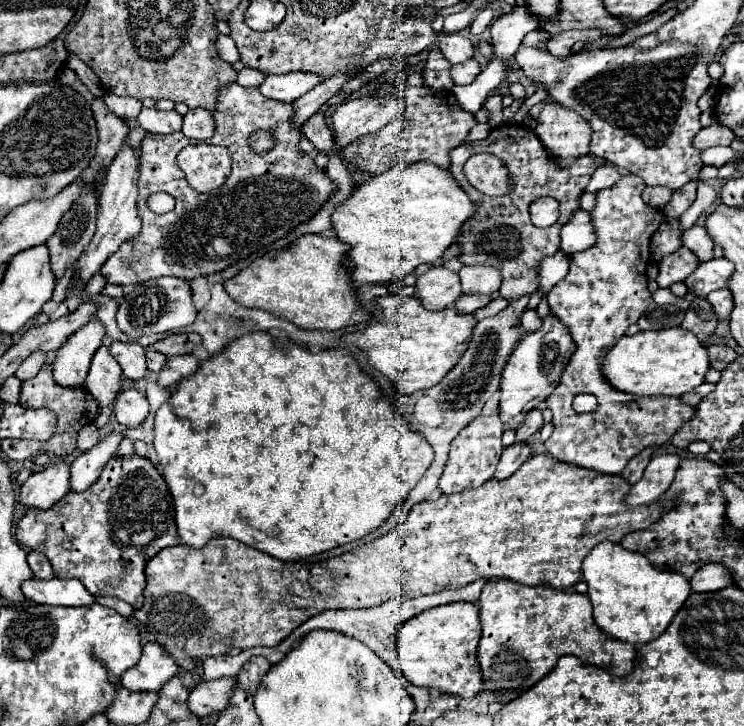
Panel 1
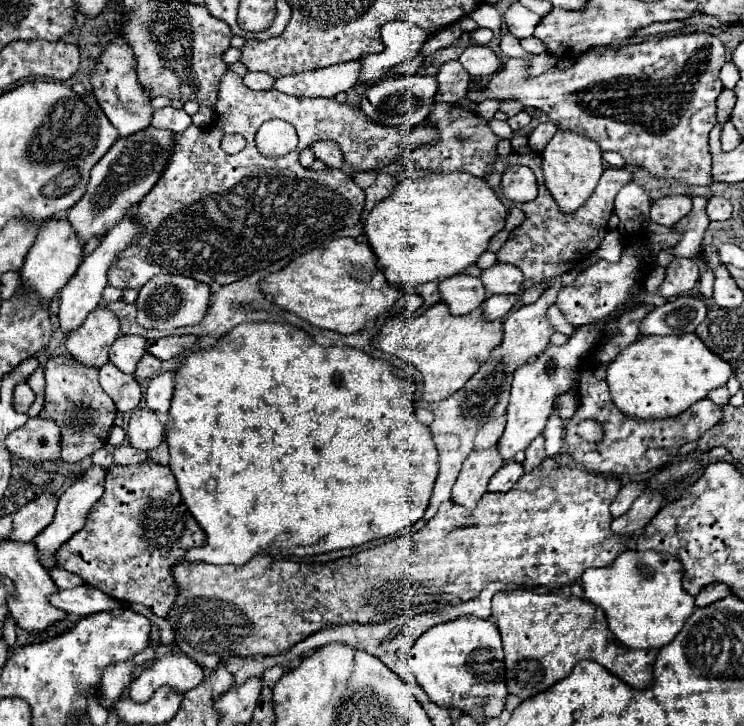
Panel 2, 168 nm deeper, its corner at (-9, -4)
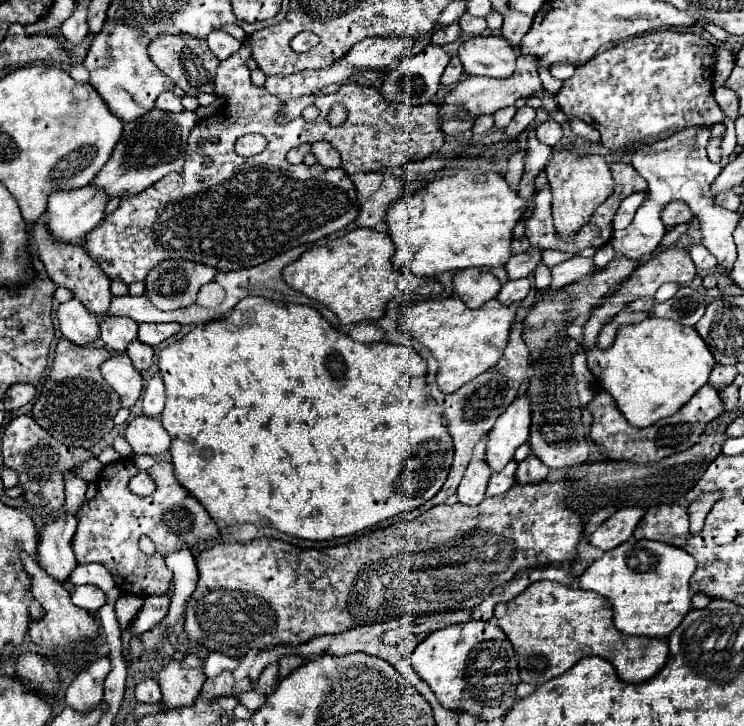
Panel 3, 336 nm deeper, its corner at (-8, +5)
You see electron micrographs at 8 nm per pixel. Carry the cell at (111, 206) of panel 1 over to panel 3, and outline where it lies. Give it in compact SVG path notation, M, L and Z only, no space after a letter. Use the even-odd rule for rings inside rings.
M71 297L67 303L61 303L57 309L59 329L65 339L75 345L83 345L99 339L99 321L91 315L77 297Z

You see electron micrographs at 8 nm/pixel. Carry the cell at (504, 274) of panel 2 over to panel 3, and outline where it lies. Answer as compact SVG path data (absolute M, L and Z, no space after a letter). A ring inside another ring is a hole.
M531 247L529 253L513 255L503 267L505 267L509 279L521 279L521 277L529 277L533 273L533 269L539 265L539 261L541 261L541 249Z

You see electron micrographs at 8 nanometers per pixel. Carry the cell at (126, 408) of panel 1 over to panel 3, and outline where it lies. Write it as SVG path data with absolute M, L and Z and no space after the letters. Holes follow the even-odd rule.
M139 415L125 427L125 439L133 447L133 453L159 455L169 449L171 437L159 419L149 415Z

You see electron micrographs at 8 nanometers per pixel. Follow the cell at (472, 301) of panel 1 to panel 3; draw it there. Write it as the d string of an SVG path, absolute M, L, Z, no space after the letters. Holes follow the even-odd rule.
M529 279L507 281L507 283L501 287L501 291L499 291L499 295L497 295L497 301L503 303L503 305L511 305L511 303L515 303L515 301L523 301L523 299L527 297L529 289L531 289Z

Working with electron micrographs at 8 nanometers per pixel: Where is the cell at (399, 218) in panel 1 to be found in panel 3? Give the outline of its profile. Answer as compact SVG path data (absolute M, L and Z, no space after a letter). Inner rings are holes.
M461 169L455 175L439 177L427 183L427 187L415 189L409 197L397 197L385 213L387 233L395 245L395 255L391 257L393 267L409 267L419 277L433 277L443 271L457 271L467 267L501 267L511 257L511 235L515 223L523 217L527 201L519 199L517 191L507 185L503 175L485 171L477 173L471 169Z

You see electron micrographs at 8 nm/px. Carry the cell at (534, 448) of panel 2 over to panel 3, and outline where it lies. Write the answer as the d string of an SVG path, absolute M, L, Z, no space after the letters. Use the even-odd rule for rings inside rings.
M529 453L517 467L517 483L537 483L547 479L547 473L549 469L533 453Z

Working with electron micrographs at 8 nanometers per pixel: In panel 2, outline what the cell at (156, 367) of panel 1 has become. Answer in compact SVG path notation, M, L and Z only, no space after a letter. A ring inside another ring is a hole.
M146 354L140 358L138 366L136 366L136 378L154 378L160 372L160 360L154 358L152 354Z

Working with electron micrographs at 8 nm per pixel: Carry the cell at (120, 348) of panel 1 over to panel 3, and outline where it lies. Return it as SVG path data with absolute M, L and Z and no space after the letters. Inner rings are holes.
M107 315L101 321L101 341L111 351L125 351L131 341L137 339L137 323L129 317L113 317Z

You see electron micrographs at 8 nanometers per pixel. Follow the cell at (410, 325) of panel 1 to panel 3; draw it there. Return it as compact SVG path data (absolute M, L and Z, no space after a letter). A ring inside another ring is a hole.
M459 297L417 302L402 308L401 331L409 333L439 361L437 385L443 393L453 393L461 385L493 367L503 355L509 329L517 315L517 303L501 305L497 299L487 301L479 309L469 309Z

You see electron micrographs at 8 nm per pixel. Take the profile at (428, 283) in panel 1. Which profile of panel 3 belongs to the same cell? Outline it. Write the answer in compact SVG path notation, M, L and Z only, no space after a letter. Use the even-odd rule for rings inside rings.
M471 267L467 271L457 271L453 275L453 291L469 309L481 307L485 301L493 299L499 293L499 289L499 279L493 277L487 269Z

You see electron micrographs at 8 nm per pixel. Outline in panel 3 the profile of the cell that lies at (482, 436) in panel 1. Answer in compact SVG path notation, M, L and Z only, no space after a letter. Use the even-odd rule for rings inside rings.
M471 461L457 487L457 499L463 505L477 505L485 497L485 487L491 477L491 467L485 461Z

